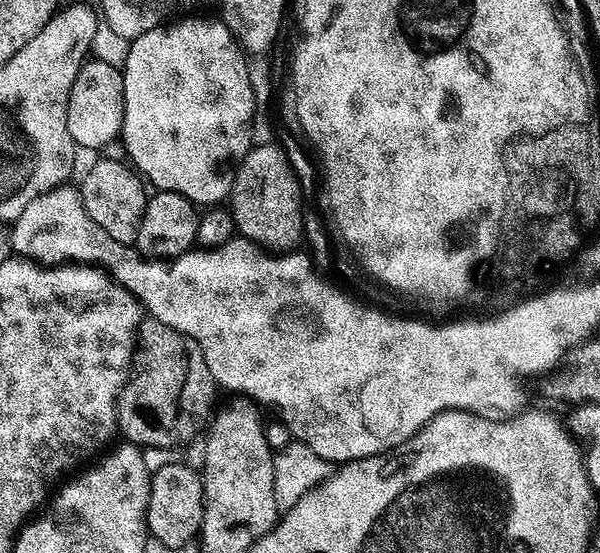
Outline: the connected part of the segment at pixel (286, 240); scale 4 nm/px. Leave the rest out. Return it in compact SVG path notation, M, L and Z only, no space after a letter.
M252 145L250 152L239 161L235 179L229 195L229 209L235 229L242 237L256 242L268 252L291 252L304 241L303 208L305 191L299 185L298 177L283 147Z

